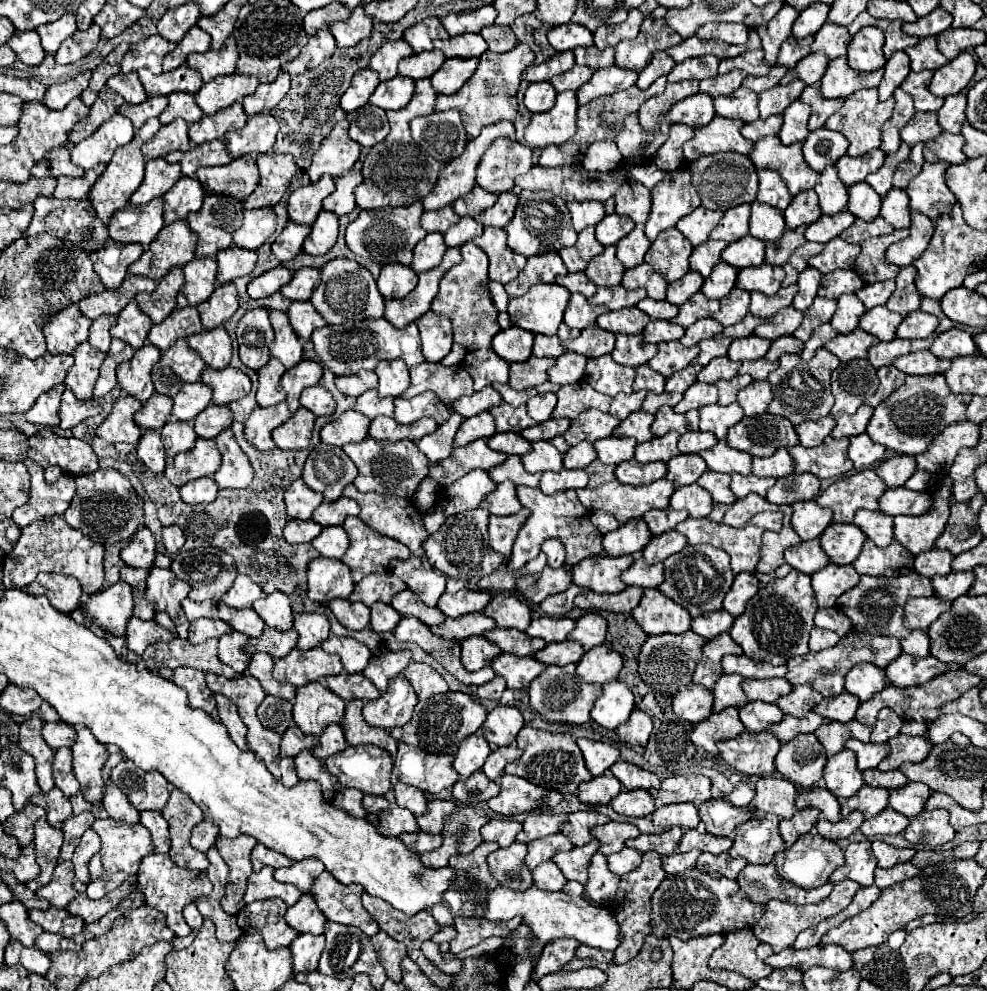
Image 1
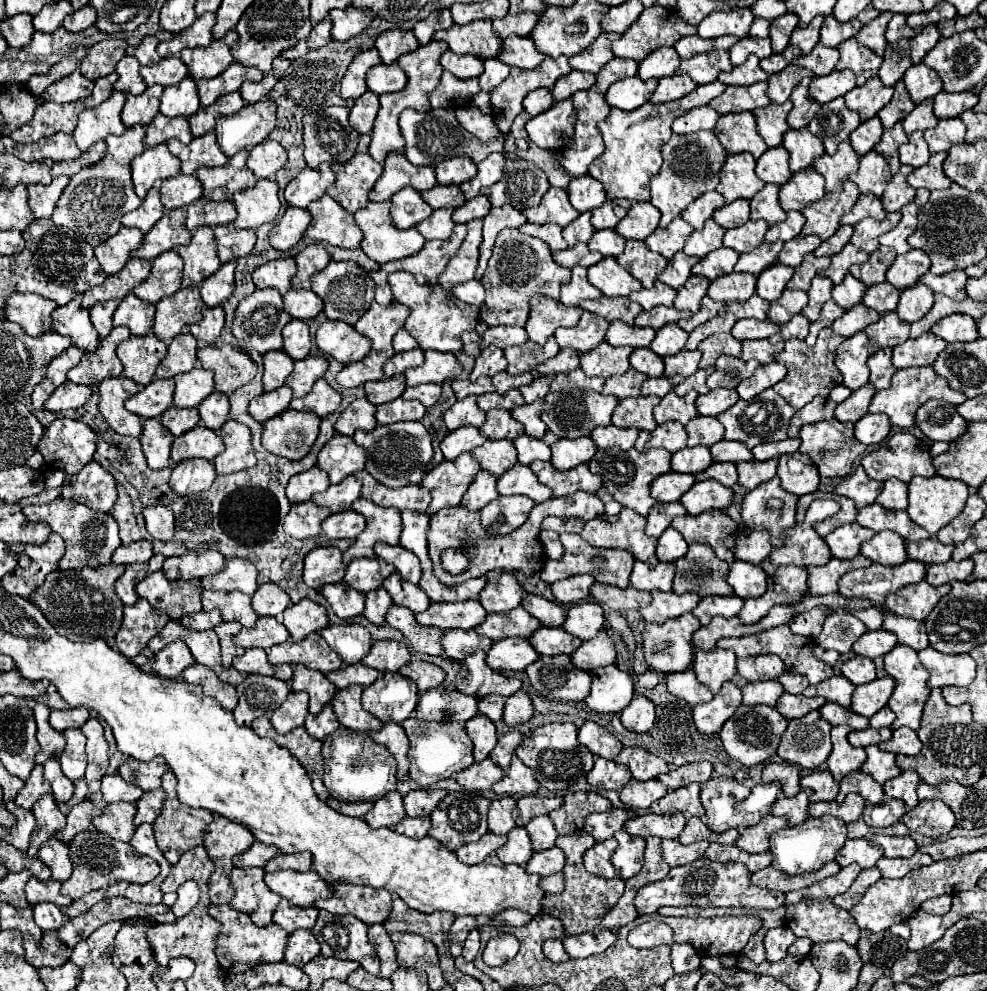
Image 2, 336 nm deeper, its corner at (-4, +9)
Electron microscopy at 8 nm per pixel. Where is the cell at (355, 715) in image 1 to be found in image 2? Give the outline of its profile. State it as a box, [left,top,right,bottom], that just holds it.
[332,686,382,732]

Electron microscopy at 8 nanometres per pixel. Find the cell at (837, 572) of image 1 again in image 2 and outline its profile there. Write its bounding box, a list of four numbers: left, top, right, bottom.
[808,554,872,596]

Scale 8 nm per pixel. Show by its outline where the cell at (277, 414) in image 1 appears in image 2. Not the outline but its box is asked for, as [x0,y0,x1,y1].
[248,386,292,424]

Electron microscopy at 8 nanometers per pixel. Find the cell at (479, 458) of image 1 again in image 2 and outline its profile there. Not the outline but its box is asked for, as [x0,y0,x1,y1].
[440,426,486,460]

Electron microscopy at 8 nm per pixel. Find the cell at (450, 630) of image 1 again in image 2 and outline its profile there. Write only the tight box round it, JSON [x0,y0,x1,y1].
[416,600,486,630]

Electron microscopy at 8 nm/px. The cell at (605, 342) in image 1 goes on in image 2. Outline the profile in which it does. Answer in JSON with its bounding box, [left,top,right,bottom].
[554,312,610,352]

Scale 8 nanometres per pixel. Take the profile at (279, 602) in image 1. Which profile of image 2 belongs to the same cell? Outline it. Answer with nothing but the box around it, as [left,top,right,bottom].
[252,584,290,616]

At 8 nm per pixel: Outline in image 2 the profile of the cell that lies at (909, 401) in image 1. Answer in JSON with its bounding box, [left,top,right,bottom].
[868,366,966,428]

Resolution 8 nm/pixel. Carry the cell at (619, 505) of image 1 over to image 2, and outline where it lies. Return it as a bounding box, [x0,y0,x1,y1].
[652,472,694,502]

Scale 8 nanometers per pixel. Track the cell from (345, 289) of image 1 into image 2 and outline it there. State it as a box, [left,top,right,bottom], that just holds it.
[312,260,376,324]

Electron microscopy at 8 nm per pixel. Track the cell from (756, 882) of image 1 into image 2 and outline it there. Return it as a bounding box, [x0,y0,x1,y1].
[750,862,840,892]

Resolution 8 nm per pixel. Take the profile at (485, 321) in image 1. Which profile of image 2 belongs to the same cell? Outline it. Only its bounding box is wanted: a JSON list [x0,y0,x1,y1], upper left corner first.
[438,220,482,290]

